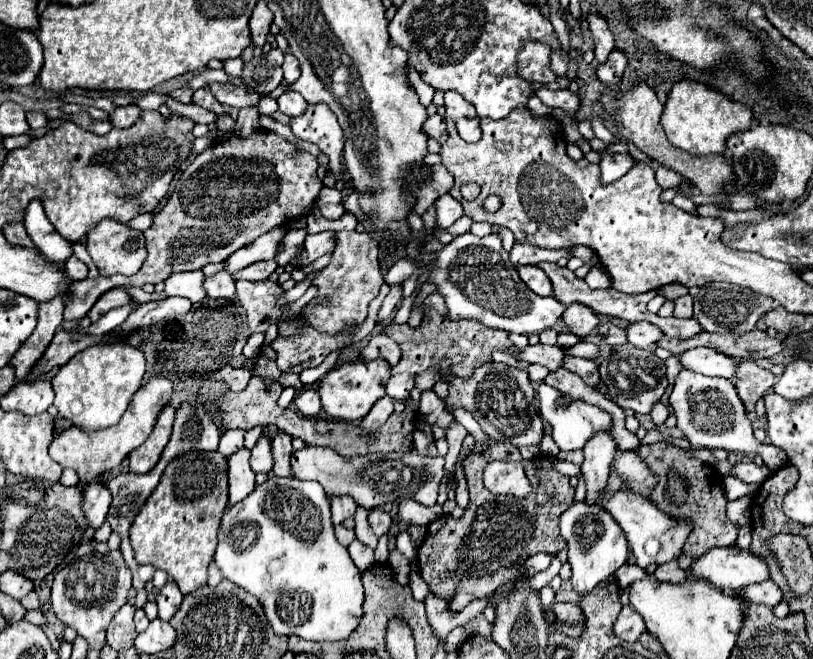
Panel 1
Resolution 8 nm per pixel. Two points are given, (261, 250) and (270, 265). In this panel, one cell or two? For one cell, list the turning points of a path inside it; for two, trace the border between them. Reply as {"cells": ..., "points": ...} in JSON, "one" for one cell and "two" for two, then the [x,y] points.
{"cells":"two","points":[[233,275],[235,274],[235,272],[238,272],[243,268],[247,268],[249,264],[254,264],[255,262],[262,262],[263,260],[275,259]]}

